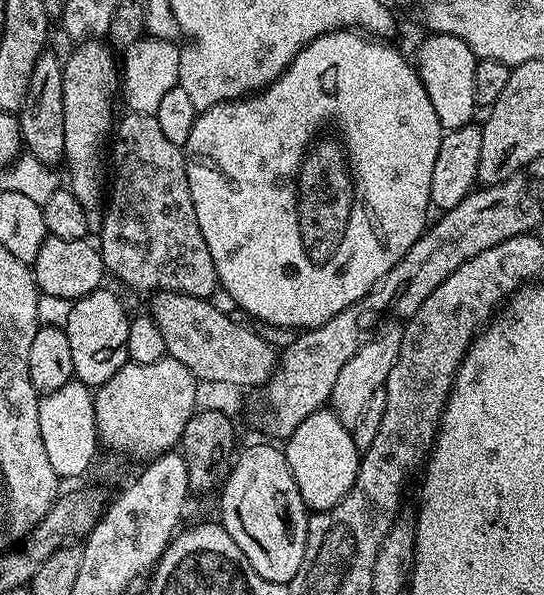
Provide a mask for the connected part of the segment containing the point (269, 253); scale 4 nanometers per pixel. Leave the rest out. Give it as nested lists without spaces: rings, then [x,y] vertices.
[[[332,30],[307,43],[285,71],[264,90],[235,102],[221,102],[198,113],[191,136],[187,136],[187,144],[183,147],[195,220],[199,220],[199,232],[203,232],[203,240],[207,240],[220,289],[226,290],[237,307],[250,318],[298,332],[327,324],[331,316],[355,304],[355,300],[363,297],[380,278],[387,276],[387,272],[403,260],[411,244],[425,233],[431,211],[431,172],[435,172],[443,131],[427,96],[427,88],[423,88],[421,77],[417,75],[416,65],[389,45],[393,44],[355,30]]]

